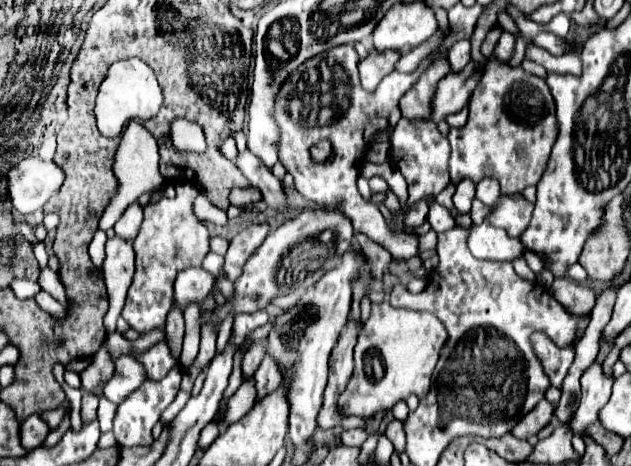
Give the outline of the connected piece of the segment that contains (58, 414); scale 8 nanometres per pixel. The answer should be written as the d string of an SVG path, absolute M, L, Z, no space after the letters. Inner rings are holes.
M58 407L58 409L54 409L54 411L46 411L46 413L42 413L40 417L48 423L50 429L56 429L56 427L60 425L62 415L64 415L64 407Z

